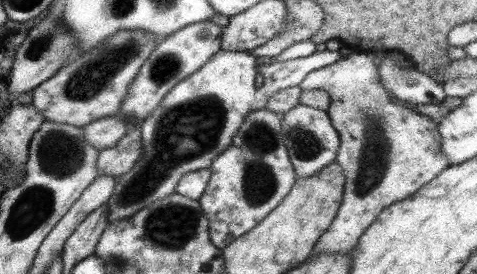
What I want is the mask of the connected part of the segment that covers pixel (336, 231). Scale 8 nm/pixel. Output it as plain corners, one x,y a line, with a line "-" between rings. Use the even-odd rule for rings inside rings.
353,51
327,67
311,71
298,86
300,90
323,90
328,94
330,106
326,109
327,116
340,141
334,162
341,168
344,177
341,204
336,216
313,246
310,257
320,253
350,252
363,230
373,223
384,207
416,193
450,165
442,154
441,136
437,126
429,118
417,114
412,107
393,103
392,98
383,90
377,73
379,72
374,63
373,53

